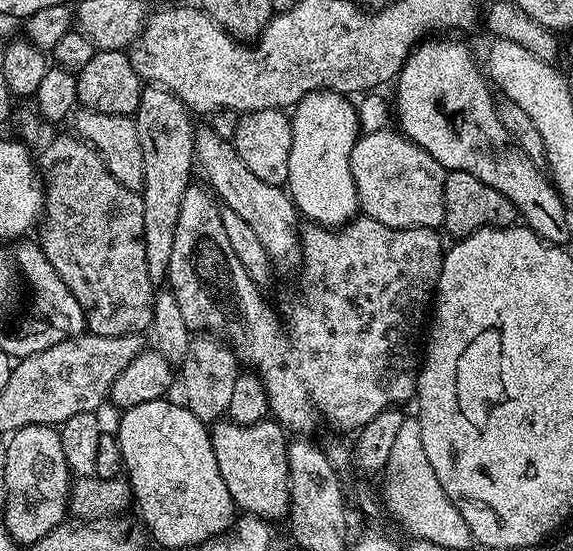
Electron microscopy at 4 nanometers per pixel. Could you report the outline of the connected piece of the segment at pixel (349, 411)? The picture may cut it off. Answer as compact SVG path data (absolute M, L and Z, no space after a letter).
M193 182L185 190L181 215L177 217L177 234L173 234L173 258L169 258L167 271L170 289L181 305L187 327L218 334L231 345L240 361L255 364L251 366L267 391L270 415L292 433L311 434L319 412L333 427L354 433L377 418L381 410L406 405L406 400L410 396L412 399L419 387L421 337L445 251L445 244L439 241L440 233L433 228L390 228L362 214L336 229L304 223L301 228L303 273L299 276L299 292L303 297L291 308L291 333L287 333L267 305L263 297L266 295L249 278L237 254L233 254L225 226L221 226L216 197L200 184Z

